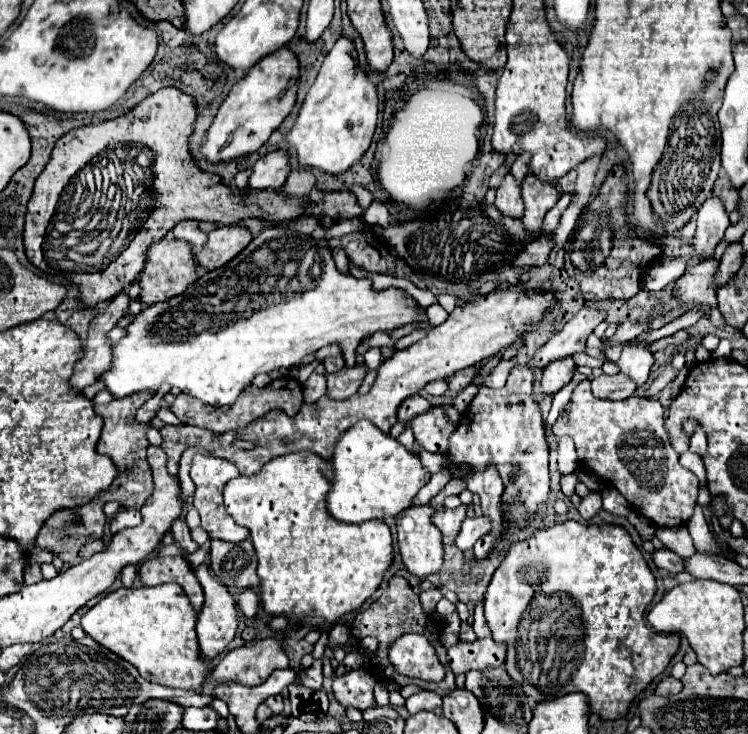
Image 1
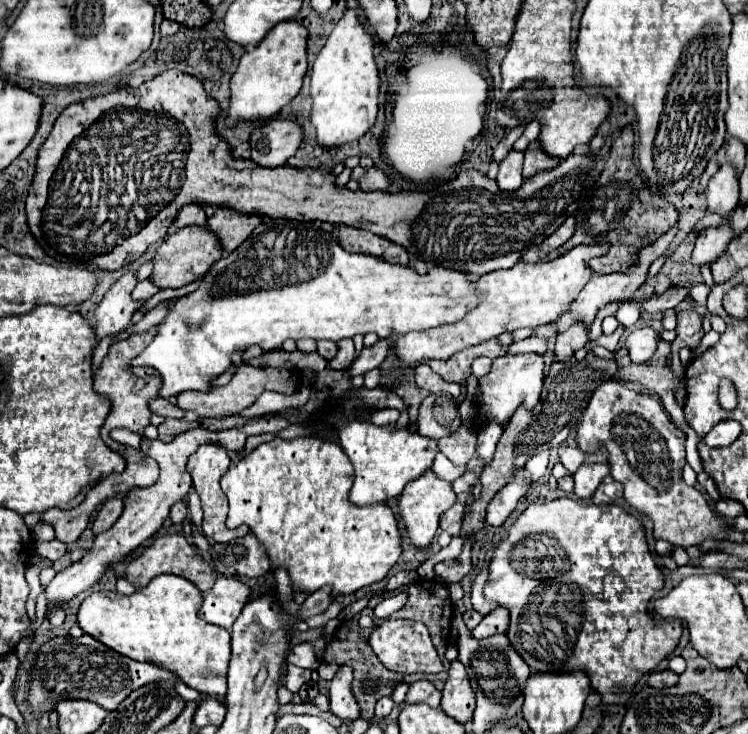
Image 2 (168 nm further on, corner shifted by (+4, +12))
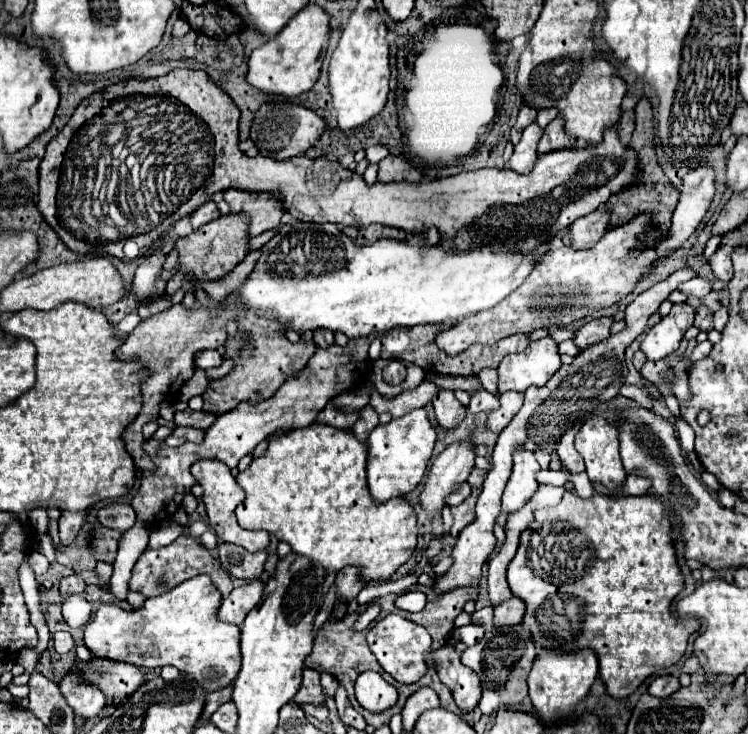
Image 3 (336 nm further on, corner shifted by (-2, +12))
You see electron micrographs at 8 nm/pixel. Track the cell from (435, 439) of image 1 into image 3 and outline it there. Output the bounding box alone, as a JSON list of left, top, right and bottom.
[432,390,466,430]

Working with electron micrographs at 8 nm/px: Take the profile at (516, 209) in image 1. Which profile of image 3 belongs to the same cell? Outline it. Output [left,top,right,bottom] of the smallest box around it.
[508,124,542,174]

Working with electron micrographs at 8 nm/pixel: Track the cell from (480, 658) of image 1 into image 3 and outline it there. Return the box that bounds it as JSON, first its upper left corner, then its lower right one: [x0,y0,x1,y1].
[494,598,526,628]

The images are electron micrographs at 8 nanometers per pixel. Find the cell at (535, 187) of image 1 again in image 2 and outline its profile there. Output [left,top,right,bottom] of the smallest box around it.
[524,140,560,178]

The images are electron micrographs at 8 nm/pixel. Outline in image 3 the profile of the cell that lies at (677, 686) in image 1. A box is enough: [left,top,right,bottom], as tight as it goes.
[648,676,680,698]

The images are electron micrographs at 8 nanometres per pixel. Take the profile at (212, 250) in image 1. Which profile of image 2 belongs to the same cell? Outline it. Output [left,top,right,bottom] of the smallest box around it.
[208,206,262,252]

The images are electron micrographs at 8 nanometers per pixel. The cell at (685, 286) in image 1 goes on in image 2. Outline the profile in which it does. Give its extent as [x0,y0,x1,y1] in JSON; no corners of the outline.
[692,222,732,268]

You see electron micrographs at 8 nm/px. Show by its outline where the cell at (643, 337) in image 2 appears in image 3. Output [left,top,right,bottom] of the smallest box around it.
[640,304,694,360]

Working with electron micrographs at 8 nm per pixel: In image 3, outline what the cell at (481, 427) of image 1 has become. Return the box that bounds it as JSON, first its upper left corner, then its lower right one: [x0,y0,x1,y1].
[498,338,562,394]

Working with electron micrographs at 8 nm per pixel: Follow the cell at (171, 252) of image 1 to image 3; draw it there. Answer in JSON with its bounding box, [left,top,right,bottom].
[176,214,248,282]

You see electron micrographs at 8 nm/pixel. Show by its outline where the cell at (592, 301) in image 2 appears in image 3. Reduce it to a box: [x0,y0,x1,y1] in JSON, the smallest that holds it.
[656,164,714,260]

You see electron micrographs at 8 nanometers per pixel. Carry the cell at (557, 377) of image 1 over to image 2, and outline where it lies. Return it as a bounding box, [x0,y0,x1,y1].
[554,324,588,360]

